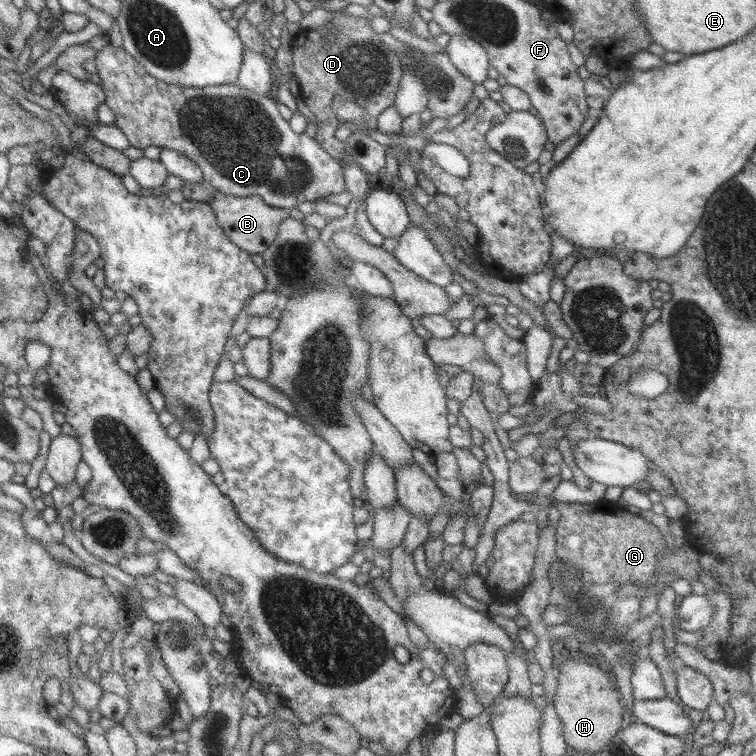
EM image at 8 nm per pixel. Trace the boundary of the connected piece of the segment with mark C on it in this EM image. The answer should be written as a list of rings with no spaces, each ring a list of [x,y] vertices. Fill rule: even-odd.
[[[109,43],[97,50],[94,63],[99,87],[104,93],[102,105],[115,114],[113,125],[123,132],[125,140],[139,150],[158,146],[182,154],[199,167],[203,181],[221,194],[259,197],[267,206],[289,210],[300,202],[313,202],[343,192],[340,161],[328,155],[314,138],[293,132],[287,120],[279,115],[270,96],[254,94],[235,84],[204,88],[170,86],[147,74],[133,57]]]

